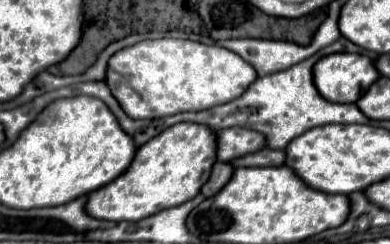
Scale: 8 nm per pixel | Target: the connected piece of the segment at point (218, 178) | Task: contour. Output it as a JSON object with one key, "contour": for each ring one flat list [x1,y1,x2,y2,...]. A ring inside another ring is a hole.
{"contour":[[217,162,215,164,215,168,213,168,213,172,211,172,211,178,207,180,207,184,201,188,201,194,205,196,205,198,211,198,211,196,215,196,229,180,231,180,231,176,233,176,233,172,235,172,235,168,231,166,231,164,223,164,223,162]]}

